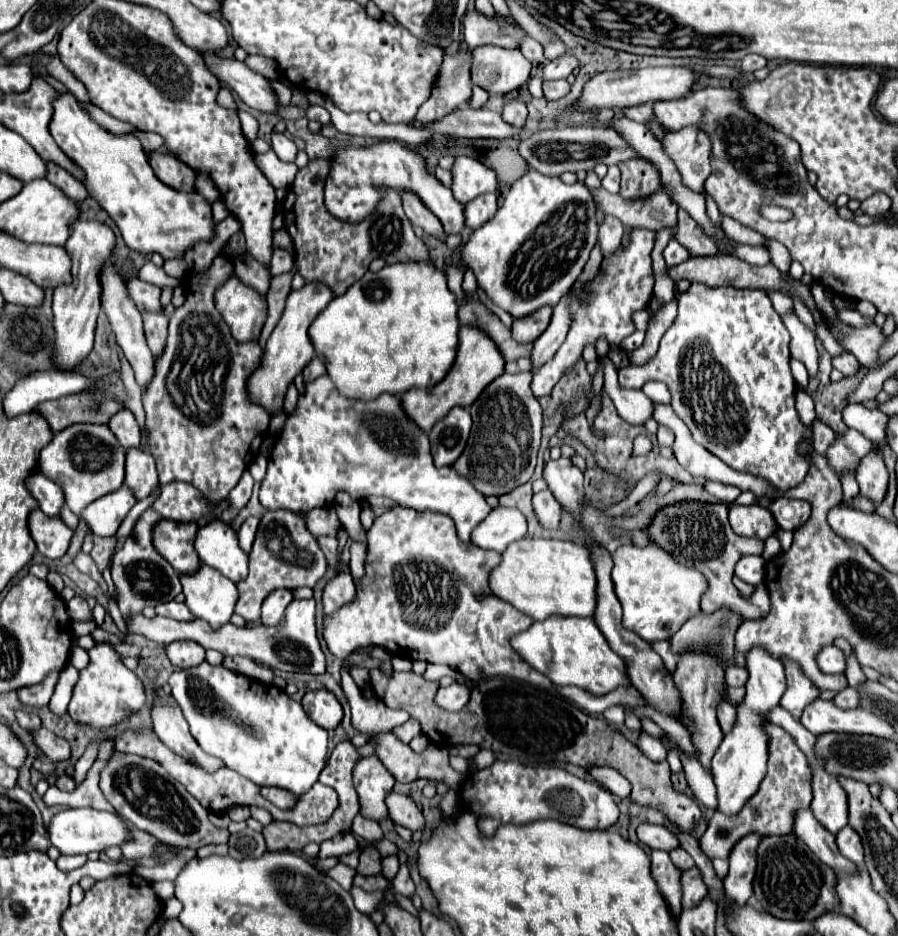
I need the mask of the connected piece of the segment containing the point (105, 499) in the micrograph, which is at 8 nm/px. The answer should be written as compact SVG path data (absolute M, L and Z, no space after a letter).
M121 487L117 491L111 491L103 495L101 499L95 499L85 511L81 513L81 519L89 525L89 529L99 537L111 537L117 533L121 521L127 517L131 507L139 499L129 487Z

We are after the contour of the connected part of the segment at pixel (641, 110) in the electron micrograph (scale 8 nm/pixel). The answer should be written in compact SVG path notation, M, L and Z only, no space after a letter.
M649 103L623 109L622 112L627 118L643 124L648 124L648 122L655 117L653 107Z

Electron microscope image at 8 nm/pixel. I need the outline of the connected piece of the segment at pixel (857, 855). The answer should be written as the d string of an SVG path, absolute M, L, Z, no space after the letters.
M843 827L837 833L837 847L841 851L843 857L847 857L849 861L853 861L857 867L865 867L863 861L863 845L861 845L861 837L853 827Z

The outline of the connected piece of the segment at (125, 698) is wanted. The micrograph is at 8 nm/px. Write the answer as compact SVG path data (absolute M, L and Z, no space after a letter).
M97 643L89 649L89 665L79 673L73 697L69 703L69 715L75 723L93 729L109 729L125 721L131 713L139 713L147 703L143 681L123 665L121 655L109 643Z

